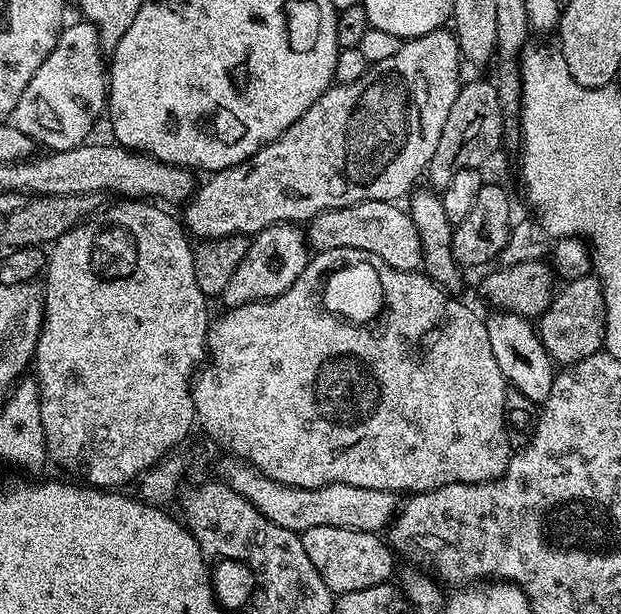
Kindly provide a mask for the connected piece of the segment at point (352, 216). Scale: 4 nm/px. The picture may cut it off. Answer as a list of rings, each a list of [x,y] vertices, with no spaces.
[[[370,200],[344,208],[325,210],[317,214],[305,228],[306,241],[315,252],[325,250],[337,250],[338,248],[356,248],[365,250],[377,258],[381,258],[390,268],[396,268],[402,272],[416,271],[422,265],[421,238],[417,238],[417,226],[413,226],[413,218],[406,207],[389,200]]]

